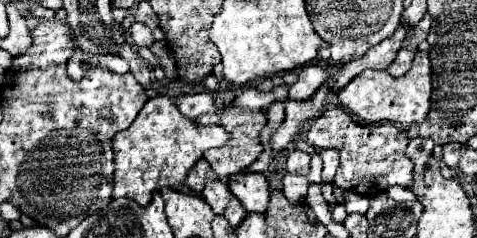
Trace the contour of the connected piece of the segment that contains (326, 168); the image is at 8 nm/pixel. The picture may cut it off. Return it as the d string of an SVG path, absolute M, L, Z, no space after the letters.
M323 149L323 151L319 151L319 155L323 159L323 181L331 183L335 177L337 165L339 165L339 153L333 149Z

